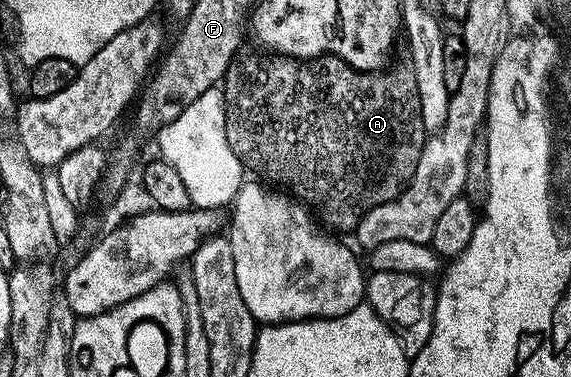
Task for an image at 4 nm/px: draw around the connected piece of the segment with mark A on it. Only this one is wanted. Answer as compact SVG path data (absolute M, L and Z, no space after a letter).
M259 55L263 57L247 57L232 61L227 68L227 75L221 82L223 98L227 101L227 138L233 155L248 170L251 169L260 178L282 187L292 198L298 199L328 230L347 229L353 231L366 213L373 207L381 207L381 203L389 203L397 199L407 188L417 171L417 163L421 159L421 151L425 140L425 130L421 119L421 95L417 95L417 79L413 76L410 63L403 63L396 69L384 68L374 73L362 73L359 69L347 65L337 57L330 55L316 60L314 63L300 63L298 60L278 55Z

